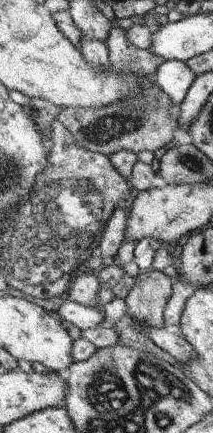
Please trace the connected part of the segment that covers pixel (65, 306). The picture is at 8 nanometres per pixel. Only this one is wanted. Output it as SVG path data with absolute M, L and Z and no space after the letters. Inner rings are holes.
M68 299L54 313L65 326L76 326L80 331L86 328L94 328L102 323L108 309L103 307L88 308Z

